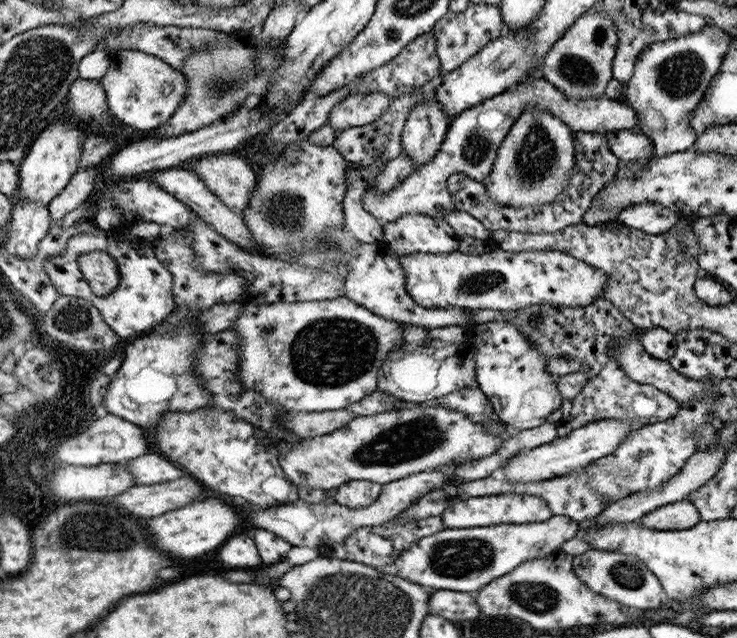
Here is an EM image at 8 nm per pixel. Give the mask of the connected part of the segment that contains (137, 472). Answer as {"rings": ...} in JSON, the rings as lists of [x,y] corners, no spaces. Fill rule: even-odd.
{"rings":[[[148,452],[127,462],[128,472],[134,476],[136,485],[150,486],[180,479],[187,473],[174,462],[168,461],[162,455]]]}

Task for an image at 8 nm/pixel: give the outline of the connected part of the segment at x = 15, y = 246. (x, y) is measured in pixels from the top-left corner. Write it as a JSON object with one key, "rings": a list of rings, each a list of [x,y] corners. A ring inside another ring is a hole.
{"rings":[[[16,199],[11,217],[9,234],[5,236],[3,248],[18,258],[34,258],[38,246],[51,229],[49,210],[40,202]]]}

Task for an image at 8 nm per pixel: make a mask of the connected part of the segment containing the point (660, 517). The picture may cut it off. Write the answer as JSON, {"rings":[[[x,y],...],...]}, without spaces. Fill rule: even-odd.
{"rings":[[[684,500],[660,506],[642,516],[636,523],[642,523],[644,527],[654,530],[675,531],[692,528],[701,521],[700,511],[694,503]]]}

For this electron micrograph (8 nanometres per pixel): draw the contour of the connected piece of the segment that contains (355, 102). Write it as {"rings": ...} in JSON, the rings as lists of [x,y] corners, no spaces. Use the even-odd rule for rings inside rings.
{"rings":[[[378,91],[349,94],[332,107],[329,123],[334,130],[342,128],[344,131],[370,124],[386,112],[392,99],[390,95]]]}

